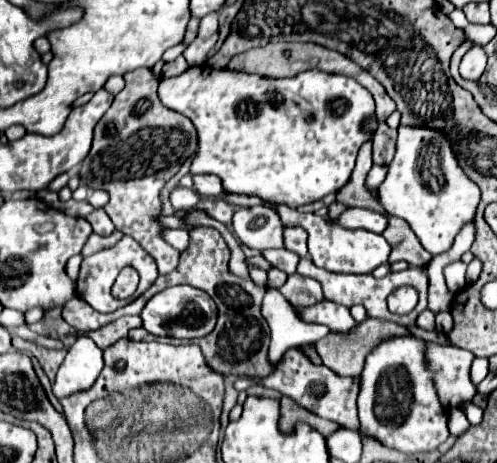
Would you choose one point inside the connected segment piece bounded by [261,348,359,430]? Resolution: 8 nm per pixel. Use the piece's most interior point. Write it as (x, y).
(317, 388)

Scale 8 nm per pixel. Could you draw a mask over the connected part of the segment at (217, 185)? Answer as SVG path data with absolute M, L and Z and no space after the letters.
M193 176L195 190L203 196L223 196L227 194L221 190L221 178L219 176Z

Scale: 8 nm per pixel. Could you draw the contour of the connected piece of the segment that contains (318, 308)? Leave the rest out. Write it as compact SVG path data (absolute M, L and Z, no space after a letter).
M323 300L311 308L299 308L299 314L303 321L324 324L332 333L349 334L358 325L358 322L352 318L349 308L333 304L329 300Z

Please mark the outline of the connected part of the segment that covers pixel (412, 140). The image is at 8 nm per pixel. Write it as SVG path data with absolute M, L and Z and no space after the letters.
M399 126L397 152L389 164L385 182L379 186L379 202L389 216L403 218L411 226L429 254L443 254L453 246L463 224L475 218L479 200L481 190L465 176L463 168L457 166L453 144L445 132L435 128Z

